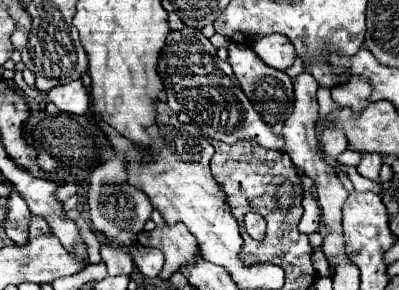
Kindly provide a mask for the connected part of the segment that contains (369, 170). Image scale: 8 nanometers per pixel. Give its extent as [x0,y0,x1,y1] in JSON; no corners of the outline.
[357,154,383,182]

